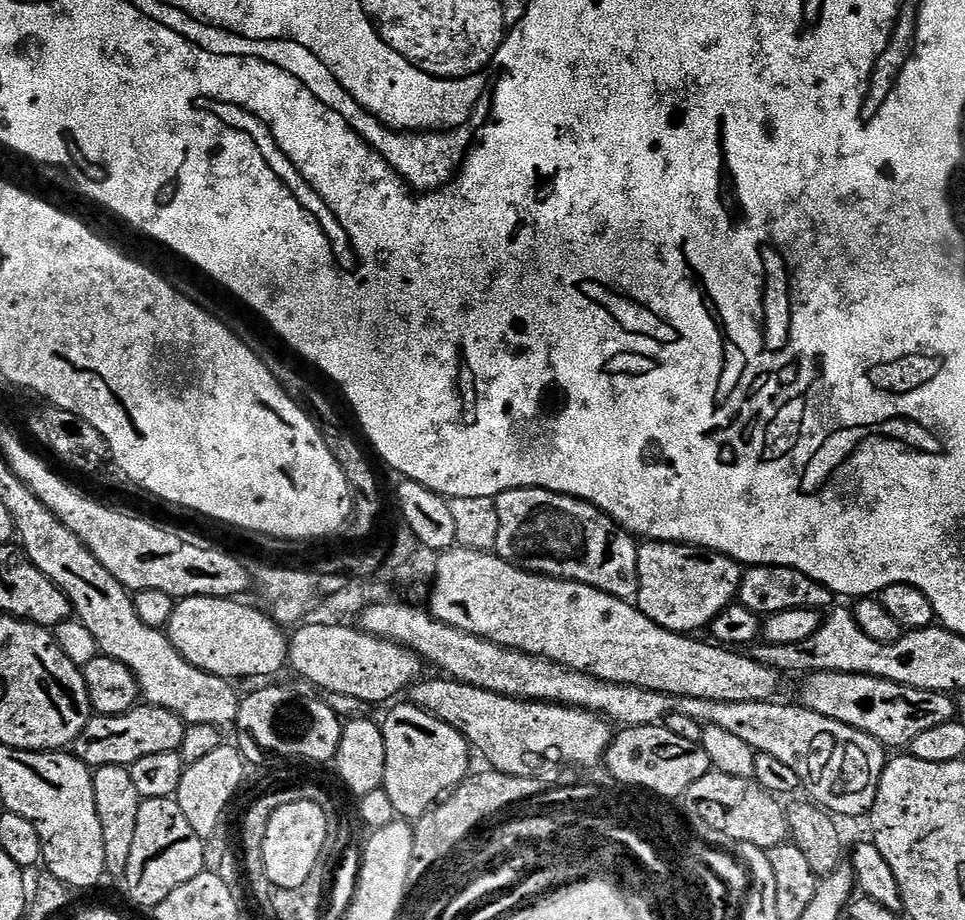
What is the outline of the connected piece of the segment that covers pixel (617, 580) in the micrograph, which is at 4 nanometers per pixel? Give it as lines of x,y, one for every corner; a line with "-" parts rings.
515,488
495,497
498,512
498,536
495,555
507,564
535,572
541,576
553,576
556,580
572,580
616,596
619,600
631,601
636,595
637,541
627,528
621,528
615,520
587,504
576,496
564,496
545,488

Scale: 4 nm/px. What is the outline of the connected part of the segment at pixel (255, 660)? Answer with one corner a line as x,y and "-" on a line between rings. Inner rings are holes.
186,596
180,599
177,599
175,603
172,605
172,613
168,618
168,622
166,625
166,635
168,637
168,641
170,641
173,646
178,650
178,654
182,654
182,658
186,658
186,662
190,662
195,668
198,670
202,670
203,672
208,672
212,676
221,676
223,680
227,680
229,682
237,682
236,680
244,680
247,676
268,676
264,678
272,678
275,672
280,672
283,668
286,668
288,664
288,641
289,639
286,637
286,632
281,625
274,623
274,621
268,617
268,613
261,610
259,607
251,608
248,604
240,604
239,599
229,598
226,596

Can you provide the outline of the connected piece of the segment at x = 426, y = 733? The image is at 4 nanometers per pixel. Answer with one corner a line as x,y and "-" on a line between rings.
410,702
403,703
393,703
384,720
379,721
384,743
382,787
393,803
395,815
405,821
416,822
433,811
443,792
452,792
463,785
470,772
470,745
461,732
454,730
454,726
446,726
446,722
415,708

